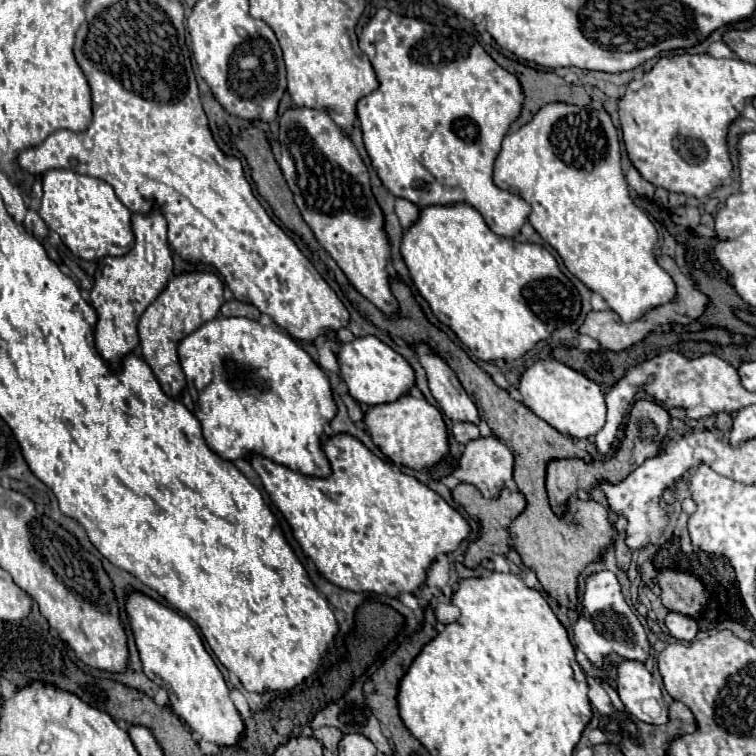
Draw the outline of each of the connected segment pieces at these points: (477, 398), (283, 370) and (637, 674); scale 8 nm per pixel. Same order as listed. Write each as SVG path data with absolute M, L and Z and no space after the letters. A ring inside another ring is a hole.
M337 274L337 282L347 292L347 298L351 302L355 302L357 310L363 312L367 316L367 320L371 320L377 328L381 328L381 330L385 330L385 332L389 332L393 336L401 336L407 344L427 342L457 372L457 378L461 380L461 384L467 390L469 398L475 402L481 420L487 422L487 426L493 430L493 434L505 446L509 446L509 450L515 456L515 476L513 478L515 478L519 490L527 498L527 508L509 526L511 546L517 550L523 564L537 574L543 590L551 598L555 598L565 608L577 610L577 606L579 606L577 578L585 570L587 564L601 562L607 546L613 544L613 540L617 536L617 530L615 530L613 524L609 524L607 510L601 504L593 502L593 500L571 500L565 518L557 518L553 514L551 506L549 506L547 492L545 492L545 468L547 468L549 460L555 460L555 458L579 458L579 460L585 460L585 462L593 462L595 458L587 450L579 450L577 444L569 436L559 434L545 420L537 418L529 408L525 408L521 402L513 400L505 390L501 390L493 382L493 378L487 372L483 372L467 356L467 352L463 352L463 348L459 348L445 332L435 328L425 318L421 306L417 304L411 288L407 288L405 282L391 282L393 294L395 294L395 298L399 300L399 306L401 306L397 316L385 316L381 310L377 310L355 288L351 288L341 274Z
M217 316L179 344L179 358L183 372L193 380L199 392L203 438L217 456L235 462L239 458L249 460L251 454L257 454L305 476L331 476L331 464L321 448L321 436L325 424L329 424L337 414L333 390L325 372L287 332L275 326L263 328L259 322L249 318Z
M621 662L617 672L617 694L627 712L647 724L665 724L669 720L667 704L659 682L641 662ZM649 706L655 706L649 710Z

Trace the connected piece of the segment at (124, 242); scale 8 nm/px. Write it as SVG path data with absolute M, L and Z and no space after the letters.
M47 170L43 174L43 200L39 216L53 232L61 236L63 244L83 260L123 256L135 244L131 210L123 206L113 186L99 178L81 176L71 170Z

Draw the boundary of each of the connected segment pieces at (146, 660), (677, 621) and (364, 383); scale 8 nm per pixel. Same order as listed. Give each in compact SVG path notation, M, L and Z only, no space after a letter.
M129 592L125 608L131 618L131 628L141 654L143 670L155 684L167 690L173 712L193 732L201 734L203 740L221 748L237 746L245 730L243 718L231 702L225 678L213 662L211 654L205 650L195 626L179 612L141 592Z
M669 612L667 618L665 618L665 626L669 630L669 634L677 640L693 640L699 632L697 628L697 622L689 616L683 616L683 614L677 614L677 612Z
M375 336L355 338L353 342L341 344L337 358L341 364L341 378L345 380L349 394L361 404L375 406L375 404L395 402L397 398L409 394L411 388L415 386L415 372L411 364Z

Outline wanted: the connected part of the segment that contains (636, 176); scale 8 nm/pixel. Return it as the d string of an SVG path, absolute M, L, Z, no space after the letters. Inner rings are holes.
M631 166L629 170L627 170L627 182L629 182L629 186L637 192L637 194L641 194L641 196L647 196L647 198L653 198L653 192L655 192L655 186L653 184L649 184L639 172L637 172L637 168L635 166Z

